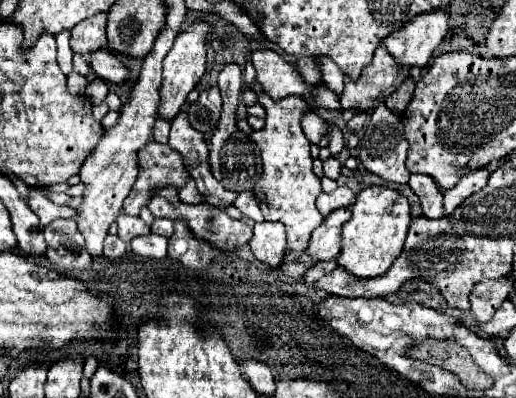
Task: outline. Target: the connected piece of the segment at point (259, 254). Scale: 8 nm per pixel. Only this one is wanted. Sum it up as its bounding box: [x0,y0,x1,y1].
[249,221,285,265]

